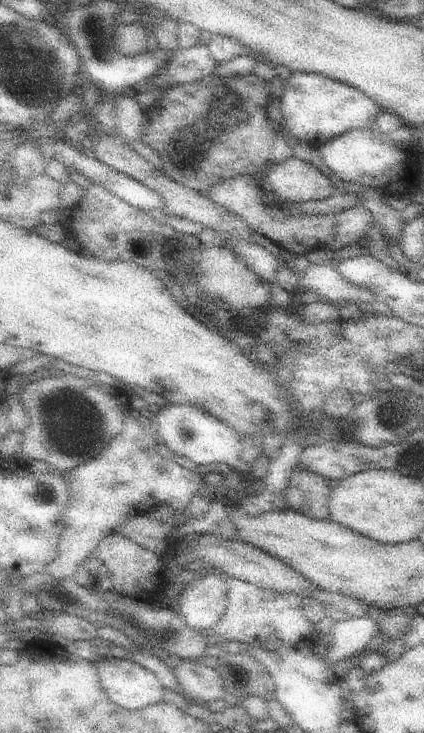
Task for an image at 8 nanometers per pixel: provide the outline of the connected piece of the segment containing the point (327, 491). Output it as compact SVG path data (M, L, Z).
M294 468L286 488L289 506L310 518L331 518L329 504L333 488L328 482L330 479L306 468Z

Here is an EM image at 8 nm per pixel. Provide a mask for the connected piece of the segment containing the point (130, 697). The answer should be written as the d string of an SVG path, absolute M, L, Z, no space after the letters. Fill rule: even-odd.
M127 659L102 660L96 664L98 676L108 698L130 710L142 710L165 698L164 686L140 664Z

